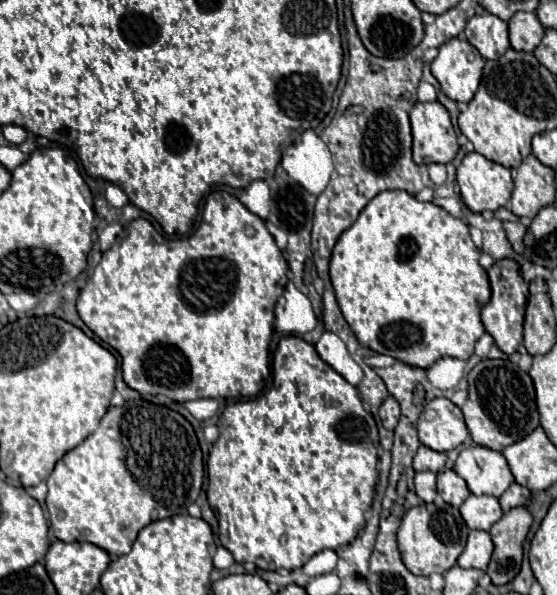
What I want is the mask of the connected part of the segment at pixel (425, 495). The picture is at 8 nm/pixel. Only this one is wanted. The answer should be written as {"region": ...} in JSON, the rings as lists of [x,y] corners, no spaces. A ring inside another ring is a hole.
{"region":[[[418,472],[414,476],[416,496],[422,502],[434,502],[436,498],[436,474],[434,472]]]}

